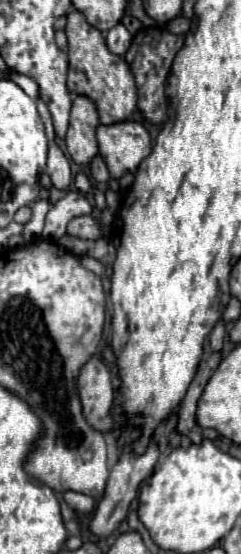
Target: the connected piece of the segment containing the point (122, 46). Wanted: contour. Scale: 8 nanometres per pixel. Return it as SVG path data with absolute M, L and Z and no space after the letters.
M118 24L114 26L108 34L106 34L106 44L108 44L108 50L116 56L124 56L128 50L130 50L130 44L132 44L132 36L130 32Z

